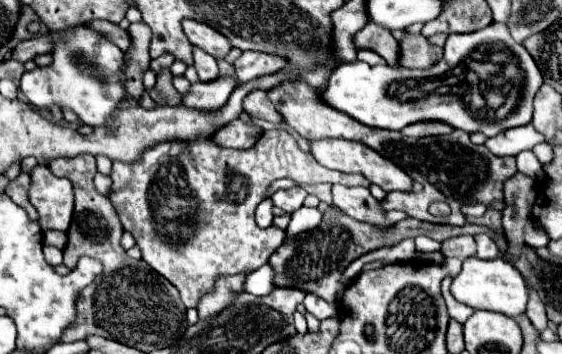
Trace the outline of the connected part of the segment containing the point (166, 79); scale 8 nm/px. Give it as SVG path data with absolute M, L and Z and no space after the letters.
M169 68L163 70L161 74L157 74L157 84L153 86L153 90L149 92L149 96L153 98L153 102L157 106L161 104L169 104L169 106L179 106L179 100L181 100L181 94L173 88L171 84L171 72Z

